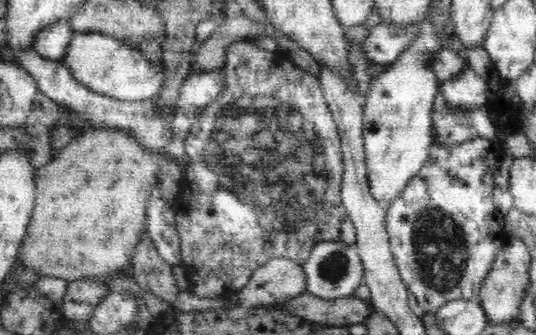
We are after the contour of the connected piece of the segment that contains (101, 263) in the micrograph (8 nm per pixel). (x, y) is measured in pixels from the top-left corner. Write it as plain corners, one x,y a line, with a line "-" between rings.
90,126
90,130
81,137
75,138
69,142
65,148
62,148
49,164
36,169
34,181
36,184
36,194
34,200
34,209
31,215
31,222
28,224
26,237
23,239
20,248
20,261
24,268
32,270
38,274
38,278
44,276
55,276
63,280
83,280
83,278
99,278
99,276
108,276
115,274
129,264
133,253
139,244
141,231
145,228
145,218
147,210
147,197
151,192
158,190
158,178
160,177
160,168
166,165
163,154
159,152
148,152
137,142
137,138
131,133
119,131
119,128
107,128
106,126

